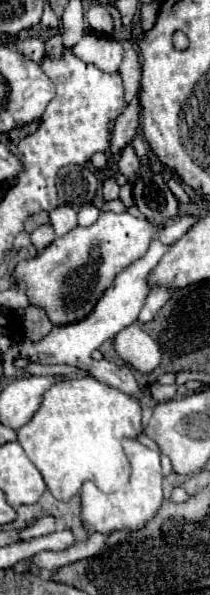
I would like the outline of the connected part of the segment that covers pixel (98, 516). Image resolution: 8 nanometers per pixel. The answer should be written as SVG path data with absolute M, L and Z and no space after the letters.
M124 439L124 451L128 453L132 473L130 485L122 493L98 493L98 487L92 481L86 481L80 489L82 495L82 519L84 525L92 531L112 533L120 529L140 529L144 527L162 505L162 469L160 453L144 447L138 439Z

